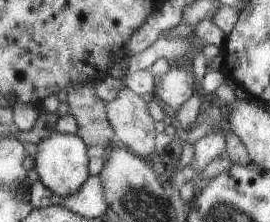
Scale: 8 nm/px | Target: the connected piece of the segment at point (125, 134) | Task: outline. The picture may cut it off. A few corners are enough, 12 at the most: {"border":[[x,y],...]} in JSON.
{"border":[[126,88],[105,104],[115,144],[154,151],[147,99]]}

